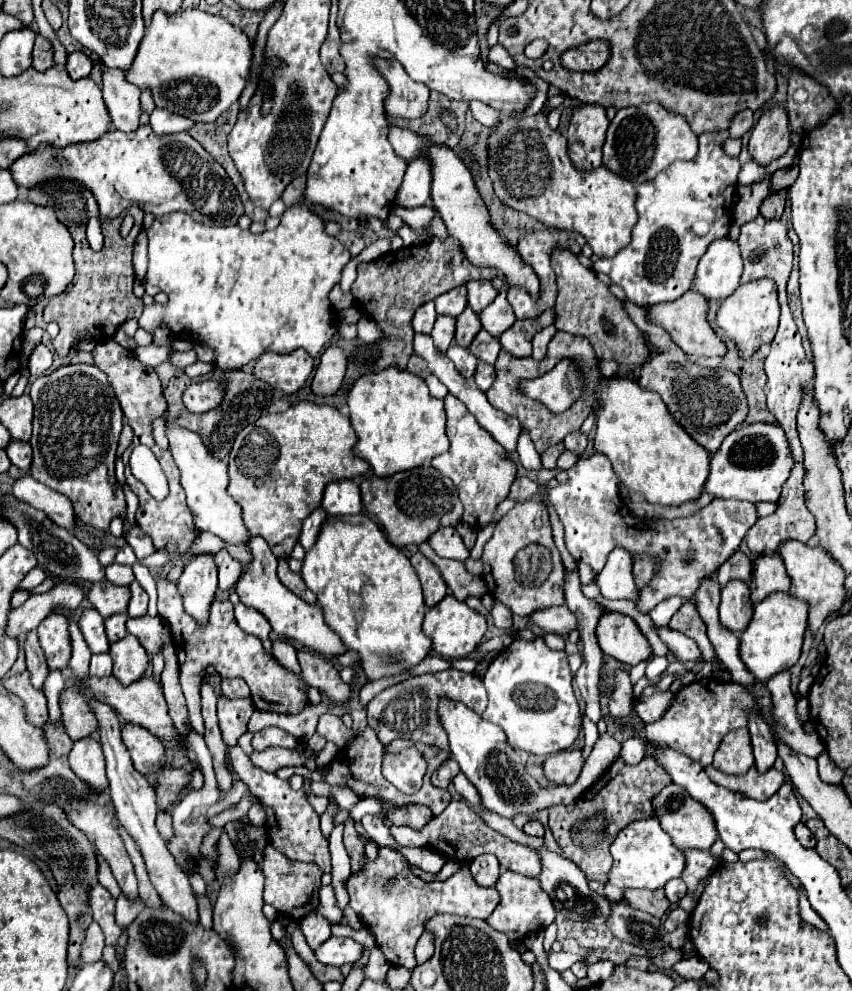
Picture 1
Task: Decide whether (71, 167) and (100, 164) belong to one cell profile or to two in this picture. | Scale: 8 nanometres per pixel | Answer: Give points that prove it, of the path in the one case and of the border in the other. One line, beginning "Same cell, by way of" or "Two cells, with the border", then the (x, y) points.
Same cell, by way of (85, 172)

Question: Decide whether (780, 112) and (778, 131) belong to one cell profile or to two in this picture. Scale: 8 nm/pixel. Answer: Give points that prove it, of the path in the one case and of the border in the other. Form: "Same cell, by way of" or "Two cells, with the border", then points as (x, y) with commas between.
Same cell, by way of (781, 122)

